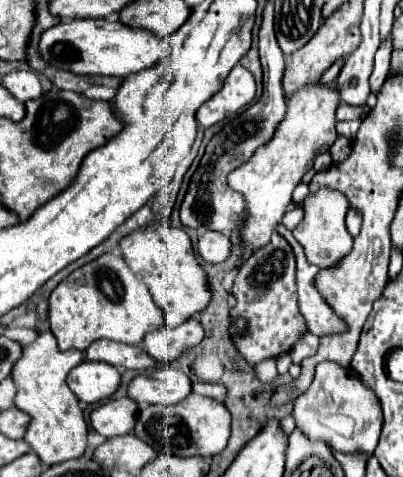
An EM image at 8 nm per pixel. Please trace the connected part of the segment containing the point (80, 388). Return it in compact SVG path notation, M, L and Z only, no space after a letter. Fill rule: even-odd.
M83 361L75 369L71 369L67 377L67 385L83 403L99 403L109 399L121 385L121 373L117 367L107 363Z

